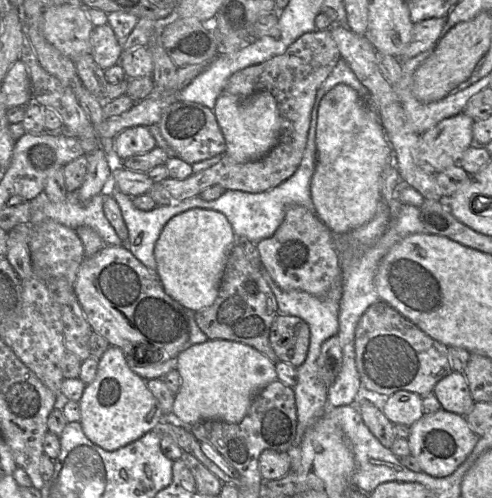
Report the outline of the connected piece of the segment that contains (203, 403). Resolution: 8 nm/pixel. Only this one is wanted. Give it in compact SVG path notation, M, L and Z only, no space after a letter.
M208 339L201 344L187 345L176 358L181 387L175 395L172 414L176 421L190 426L205 420L239 423L245 417L255 395L277 379L275 364L250 345L223 339Z

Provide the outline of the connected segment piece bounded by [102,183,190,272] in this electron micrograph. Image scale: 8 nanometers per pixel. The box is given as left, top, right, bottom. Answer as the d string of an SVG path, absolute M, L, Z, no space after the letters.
M110 183L102 193L111 194L120 207L129 234L124 245L144 266L157 272L154 248L163 228L172 217L190 209L157 205L150 211L140 210L134 206L132 197L122 193L115 183Z

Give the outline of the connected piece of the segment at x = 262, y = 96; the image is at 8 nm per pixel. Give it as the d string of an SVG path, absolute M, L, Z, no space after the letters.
M259 91L247 99L222 92L214 114L226 141L225 153L238 163L264 157L278 143L283 132L283 119L276 98L268 91Z

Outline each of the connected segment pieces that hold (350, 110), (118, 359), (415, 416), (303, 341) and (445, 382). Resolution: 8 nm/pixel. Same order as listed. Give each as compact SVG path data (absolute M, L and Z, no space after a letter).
M346 84L335 85L323 97L319 110L316 128L316 149L317 162L316 168L311 179L311 197L315 207L315 214L329 228L333 234L343 235L356 228L368 223L376 214L378 204L381 198L381 175L386 166L394 164L394 154L392 147L388 141L385 130L383 129L377 113L367 104L365 99L361 97L356 90Z
M111 345L99 359L96 377L86 385L79 405L84 434L107 451L117 450L157 429L164 415L146 380L130 369L122 349Z
M401 390L383 400L382 411L393 424L412 426L423 415L423 397Z
M279 314L271 326L269 341L279 361L299 367L308 354L310 328L297 316Z
M452 370L435 385L432 393L437 397L442 409L459 415L466 416L474 404L463 372Z

